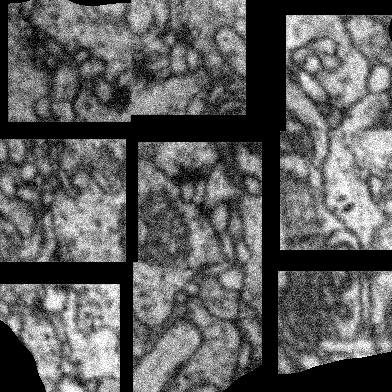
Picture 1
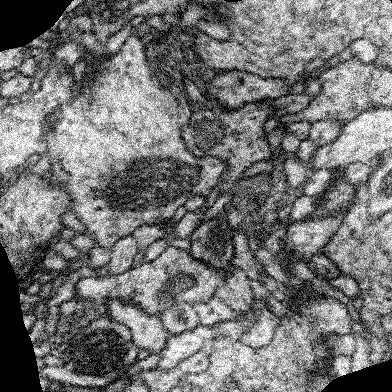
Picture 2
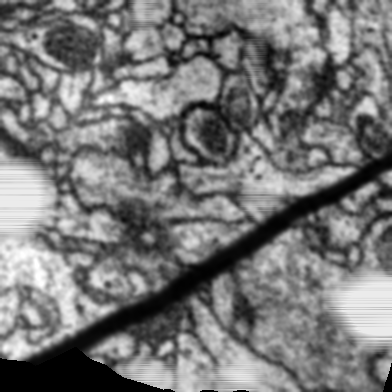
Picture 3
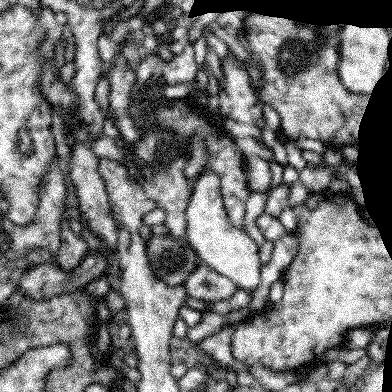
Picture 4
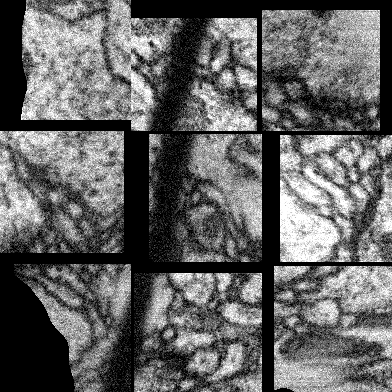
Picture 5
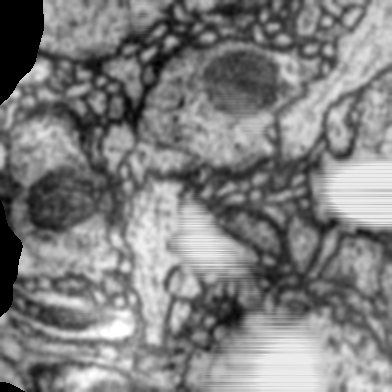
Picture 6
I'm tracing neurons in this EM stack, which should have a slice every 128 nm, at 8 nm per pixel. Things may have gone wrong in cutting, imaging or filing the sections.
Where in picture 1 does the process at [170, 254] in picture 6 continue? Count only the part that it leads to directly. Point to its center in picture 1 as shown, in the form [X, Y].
[294, 220]

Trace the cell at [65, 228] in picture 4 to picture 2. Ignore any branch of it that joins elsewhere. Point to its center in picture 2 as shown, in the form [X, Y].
[233, 89]

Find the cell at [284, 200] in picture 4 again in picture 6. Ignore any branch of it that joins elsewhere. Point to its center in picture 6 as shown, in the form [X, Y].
[98, 99]

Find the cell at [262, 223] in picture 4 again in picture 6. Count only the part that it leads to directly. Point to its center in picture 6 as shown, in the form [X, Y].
[118, 107]

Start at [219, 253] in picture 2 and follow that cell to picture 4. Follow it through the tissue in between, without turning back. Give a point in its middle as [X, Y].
[169, 259]

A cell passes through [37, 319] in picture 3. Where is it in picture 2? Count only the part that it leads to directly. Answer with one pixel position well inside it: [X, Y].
[14, 87]

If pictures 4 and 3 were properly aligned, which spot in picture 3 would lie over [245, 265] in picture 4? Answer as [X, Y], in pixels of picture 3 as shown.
[219, 76]

